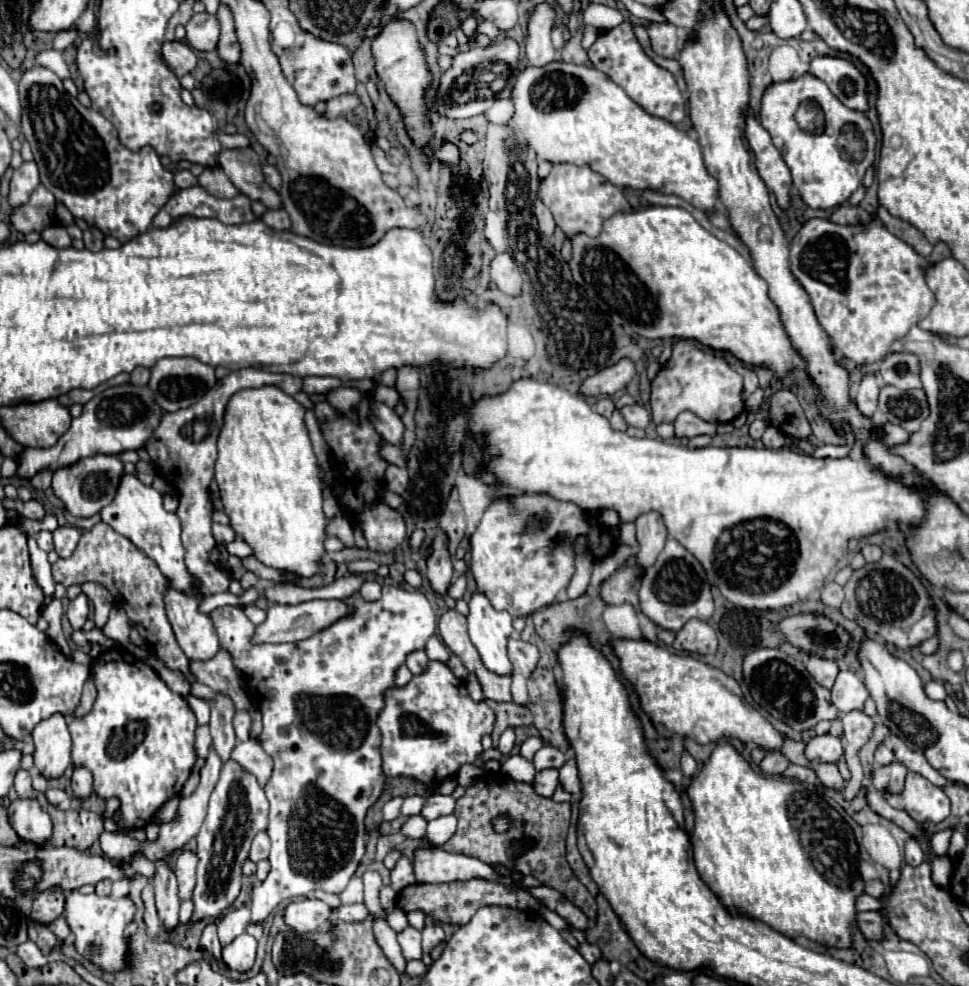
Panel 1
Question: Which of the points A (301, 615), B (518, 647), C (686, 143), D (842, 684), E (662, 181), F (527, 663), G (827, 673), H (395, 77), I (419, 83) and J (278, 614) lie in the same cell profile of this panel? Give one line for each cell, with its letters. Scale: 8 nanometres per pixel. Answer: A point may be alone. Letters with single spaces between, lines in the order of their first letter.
A J
B F
C E
D
G
H I

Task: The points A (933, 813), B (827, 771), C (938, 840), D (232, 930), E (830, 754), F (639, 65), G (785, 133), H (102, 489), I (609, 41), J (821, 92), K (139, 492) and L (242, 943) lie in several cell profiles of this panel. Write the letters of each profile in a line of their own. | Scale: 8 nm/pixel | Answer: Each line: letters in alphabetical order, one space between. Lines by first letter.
A
B
C
D
E
F I
G J
H
K
L

